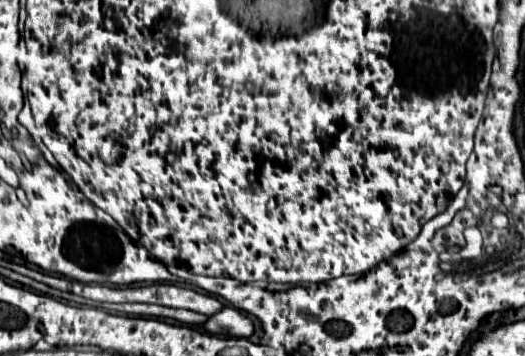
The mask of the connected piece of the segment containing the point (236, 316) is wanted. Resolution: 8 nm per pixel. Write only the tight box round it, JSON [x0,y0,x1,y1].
[205,307,253,337]

